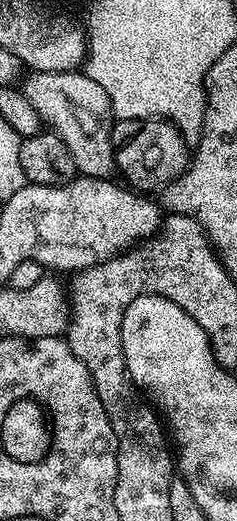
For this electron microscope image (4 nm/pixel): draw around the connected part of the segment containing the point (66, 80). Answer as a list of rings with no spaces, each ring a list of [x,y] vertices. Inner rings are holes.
[[[86,71],[31,72],[22,81],[21,91],[25,98],[29,98],[29,102],[33,102],[44,125],[56,132],[65,146],[69,146],[69,154],[73,154],[75,170],[79,176],[106,180],[116,171],[116,145],[111,144],[111,103],[105,90],[101,90],[101,86],[97,86],[97,82],[93,82]]]

